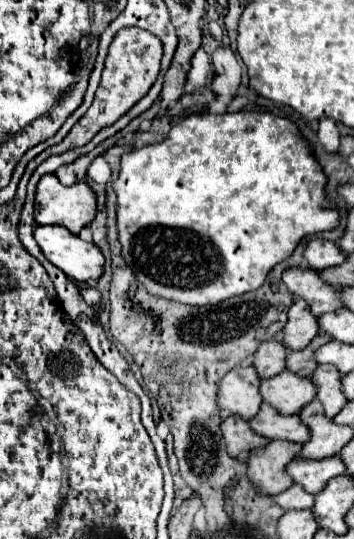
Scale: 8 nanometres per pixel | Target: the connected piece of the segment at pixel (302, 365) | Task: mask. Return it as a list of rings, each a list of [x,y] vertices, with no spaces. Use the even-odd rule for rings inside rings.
[[[318,334],[304,350],[300,350],[300,352],[288,352],[288,356],[286,356],[286,370],[290,370],[290,372],[294,372],[294,374],[298,374],[298,376],[304,376],[304,378],[308,378],[312,372],[314,372],[314,368],[316,368],[316,362],[314,362],[314,352],[320,348],[320,346],[324,346],[326,342],[330,342],[332,338],[328,336],[328,334]]]

